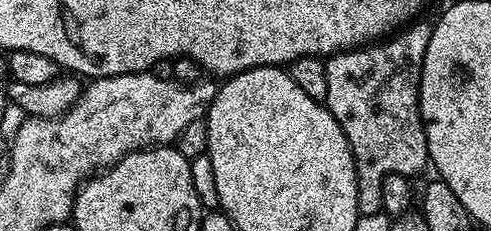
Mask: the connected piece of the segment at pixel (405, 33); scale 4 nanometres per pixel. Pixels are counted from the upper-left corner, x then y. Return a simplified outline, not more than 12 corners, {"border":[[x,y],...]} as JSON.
{"border":[[432,25],[325,58],[324,105],[382,213],[400,150],[427,148],[421,73]]}

